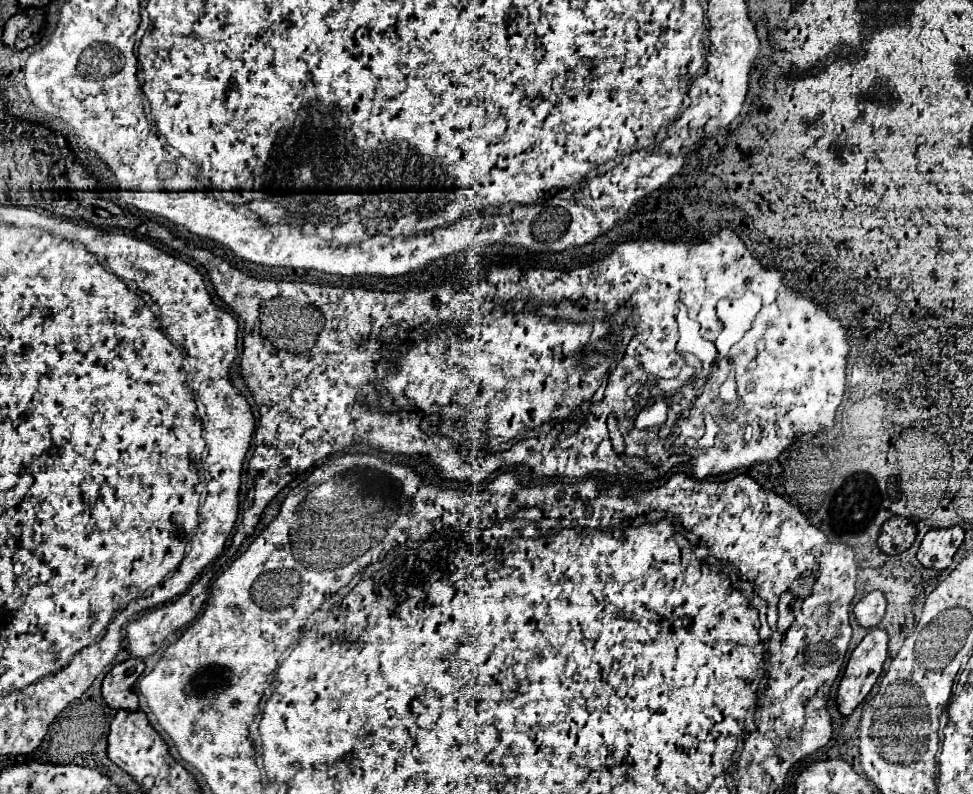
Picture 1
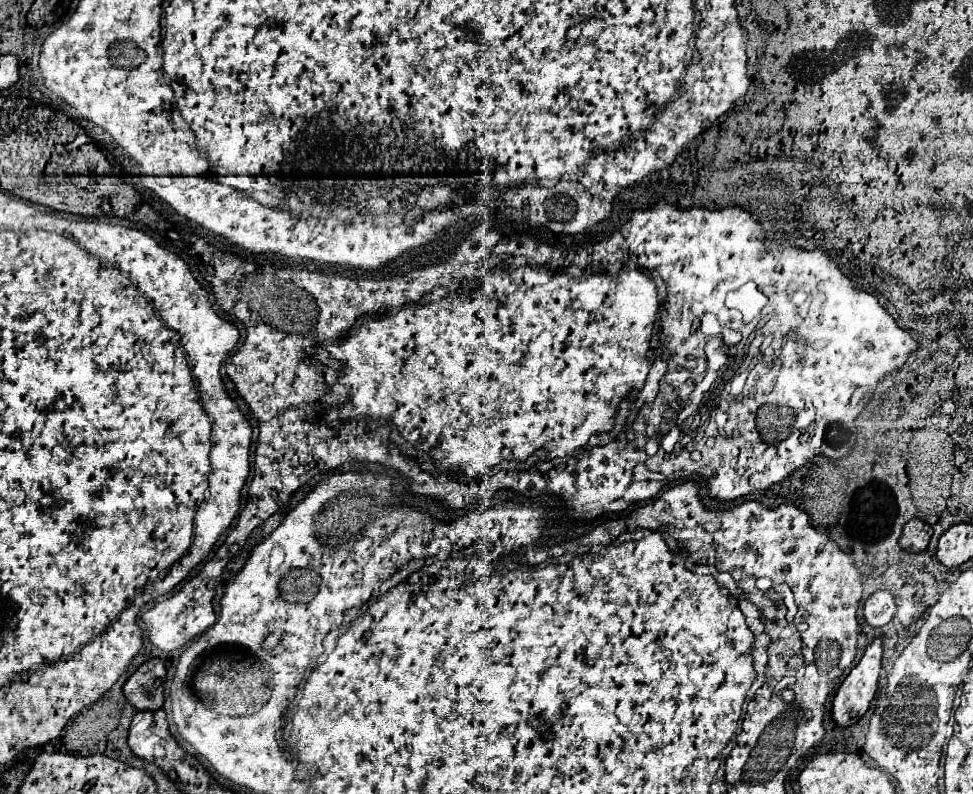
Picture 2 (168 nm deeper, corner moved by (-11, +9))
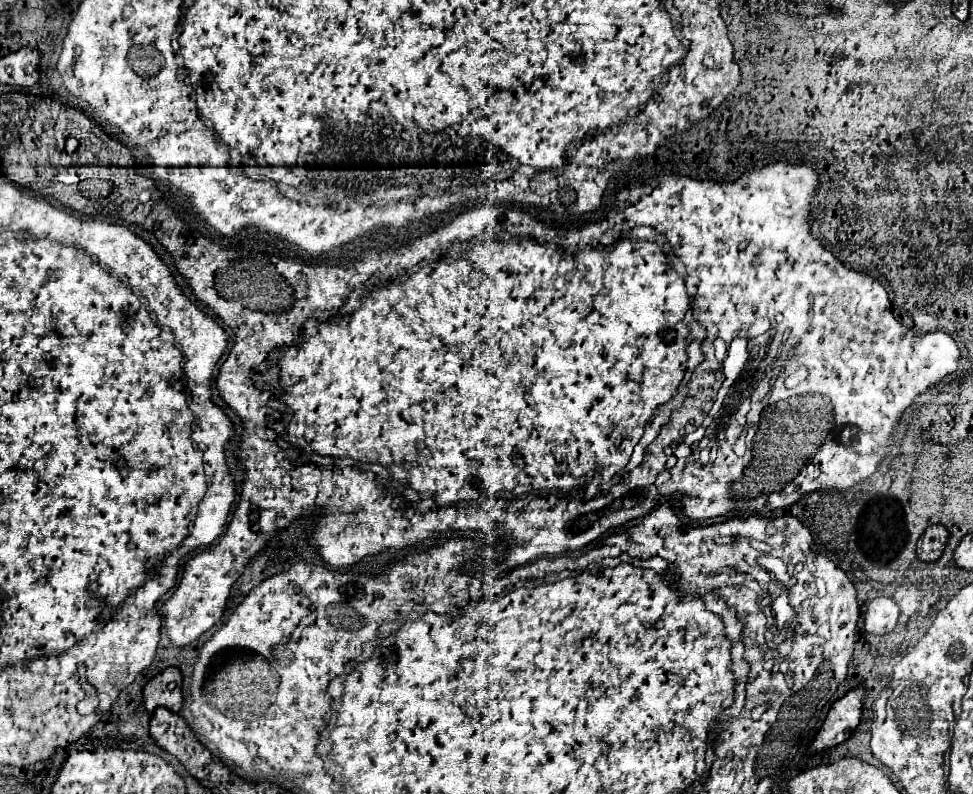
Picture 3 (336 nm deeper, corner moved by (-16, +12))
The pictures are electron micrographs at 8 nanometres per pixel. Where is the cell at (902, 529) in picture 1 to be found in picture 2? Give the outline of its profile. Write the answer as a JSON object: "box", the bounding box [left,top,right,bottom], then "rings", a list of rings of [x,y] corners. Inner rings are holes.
{"box":[899,519,933,553],"rings":[[[913,519],[903,527],[899,545],[909,553],[921,553],[927,549],[931,535],[933,535],[933,529],[929,523],[925,523],[921,519]]]}

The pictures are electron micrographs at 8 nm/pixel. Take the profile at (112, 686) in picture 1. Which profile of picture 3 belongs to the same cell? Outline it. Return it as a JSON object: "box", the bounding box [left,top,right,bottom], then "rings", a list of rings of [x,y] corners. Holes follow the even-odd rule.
{"box":[142,666,182,714],"rings":[[[176,666],[162,670],[158,676],[150,678],[142,690],[144,706],[152,714],[158,706],[178,712],[182,706],[182,672]]]}

